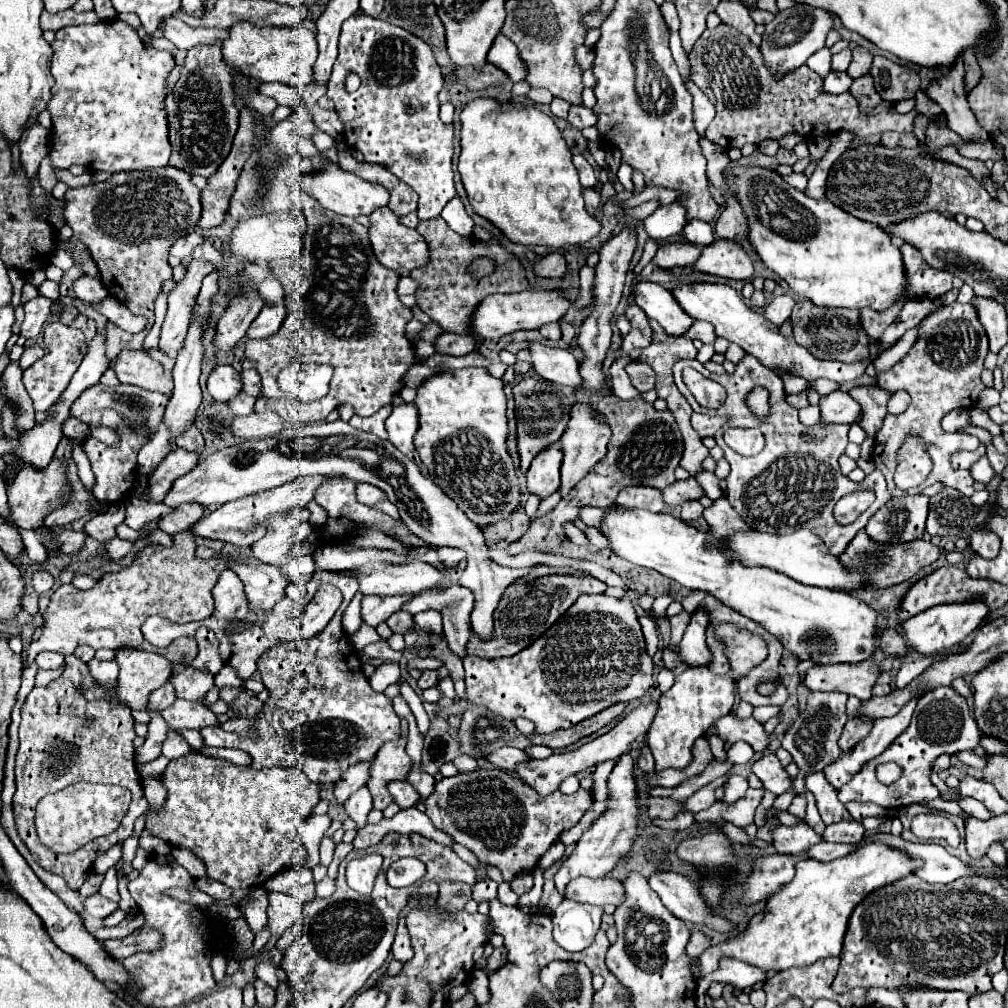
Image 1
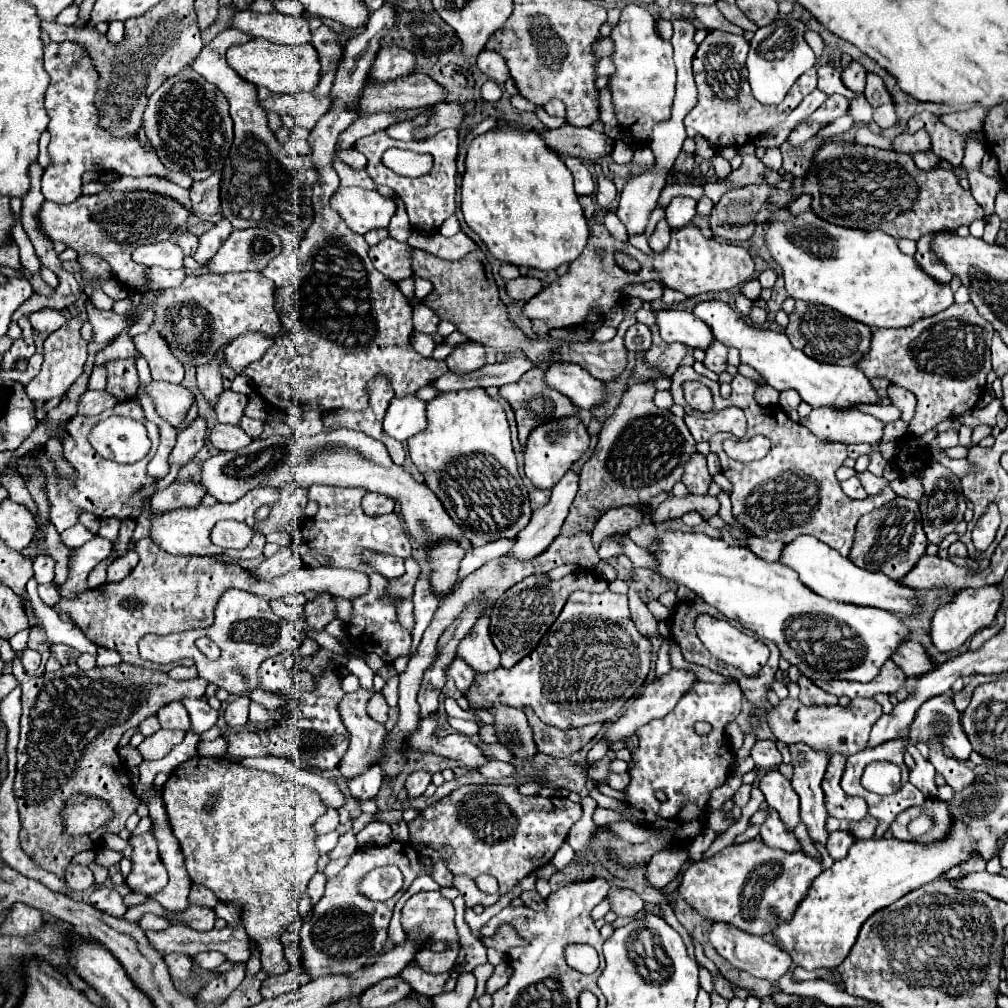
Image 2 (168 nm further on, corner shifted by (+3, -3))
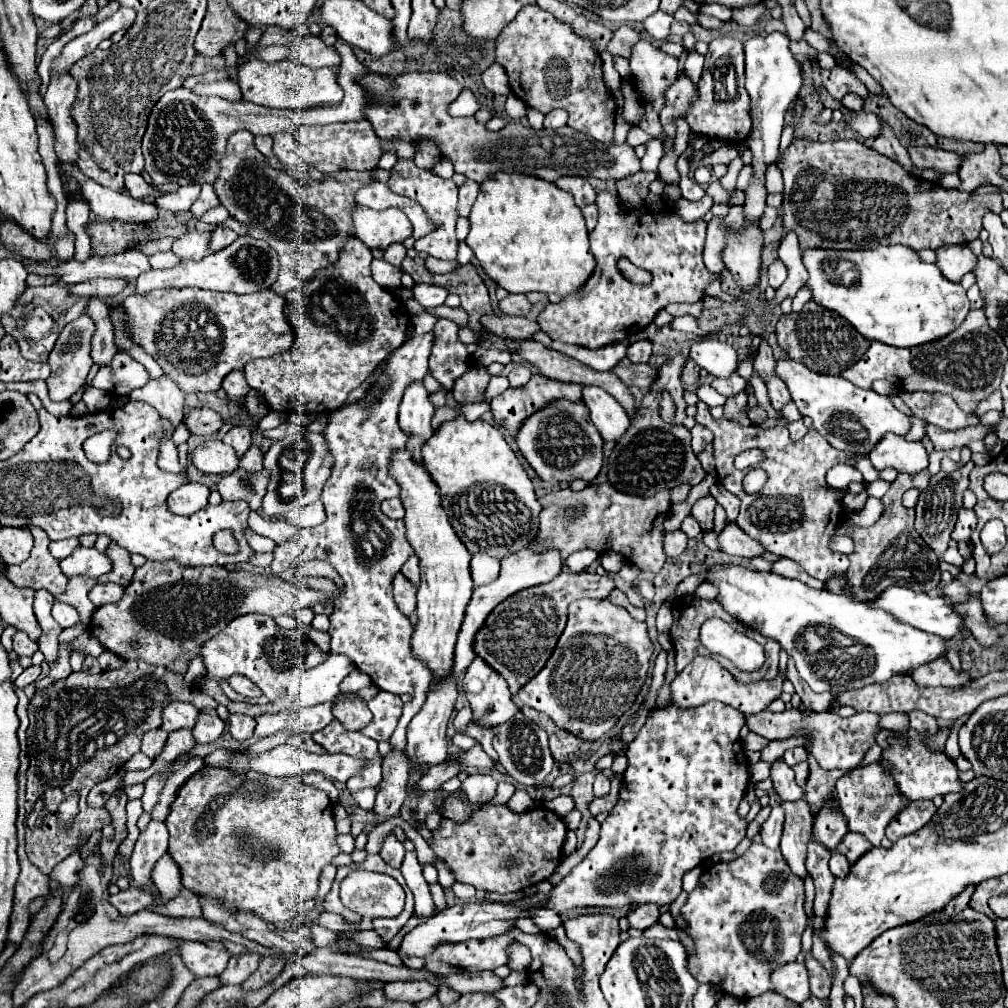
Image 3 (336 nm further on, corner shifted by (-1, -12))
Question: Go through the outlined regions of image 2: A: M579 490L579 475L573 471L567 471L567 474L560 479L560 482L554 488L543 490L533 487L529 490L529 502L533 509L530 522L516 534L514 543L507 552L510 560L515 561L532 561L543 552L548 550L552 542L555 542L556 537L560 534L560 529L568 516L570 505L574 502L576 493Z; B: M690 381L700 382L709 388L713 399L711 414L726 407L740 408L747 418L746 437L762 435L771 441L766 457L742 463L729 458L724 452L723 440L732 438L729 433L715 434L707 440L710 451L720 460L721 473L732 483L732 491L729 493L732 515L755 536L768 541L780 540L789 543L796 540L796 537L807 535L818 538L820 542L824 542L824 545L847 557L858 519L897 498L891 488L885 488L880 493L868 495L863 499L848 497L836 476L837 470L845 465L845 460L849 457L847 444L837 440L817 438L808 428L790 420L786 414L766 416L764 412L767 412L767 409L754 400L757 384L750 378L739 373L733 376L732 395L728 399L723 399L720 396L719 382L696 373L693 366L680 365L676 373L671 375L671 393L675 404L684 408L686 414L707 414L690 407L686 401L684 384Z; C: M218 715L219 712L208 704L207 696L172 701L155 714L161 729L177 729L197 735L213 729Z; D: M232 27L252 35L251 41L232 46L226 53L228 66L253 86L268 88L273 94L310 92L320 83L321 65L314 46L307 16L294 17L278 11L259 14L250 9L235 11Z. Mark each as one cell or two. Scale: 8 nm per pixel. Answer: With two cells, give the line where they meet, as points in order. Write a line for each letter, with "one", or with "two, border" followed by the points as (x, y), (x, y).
A: two, border (551, 489), (547, 502), (533, 509)
B: one
C: two, border (182, 701), (189, 718), (188, 731)
D: two, border (253, 38), (263, 37), (274, 43), (286, 45), (310, 43)

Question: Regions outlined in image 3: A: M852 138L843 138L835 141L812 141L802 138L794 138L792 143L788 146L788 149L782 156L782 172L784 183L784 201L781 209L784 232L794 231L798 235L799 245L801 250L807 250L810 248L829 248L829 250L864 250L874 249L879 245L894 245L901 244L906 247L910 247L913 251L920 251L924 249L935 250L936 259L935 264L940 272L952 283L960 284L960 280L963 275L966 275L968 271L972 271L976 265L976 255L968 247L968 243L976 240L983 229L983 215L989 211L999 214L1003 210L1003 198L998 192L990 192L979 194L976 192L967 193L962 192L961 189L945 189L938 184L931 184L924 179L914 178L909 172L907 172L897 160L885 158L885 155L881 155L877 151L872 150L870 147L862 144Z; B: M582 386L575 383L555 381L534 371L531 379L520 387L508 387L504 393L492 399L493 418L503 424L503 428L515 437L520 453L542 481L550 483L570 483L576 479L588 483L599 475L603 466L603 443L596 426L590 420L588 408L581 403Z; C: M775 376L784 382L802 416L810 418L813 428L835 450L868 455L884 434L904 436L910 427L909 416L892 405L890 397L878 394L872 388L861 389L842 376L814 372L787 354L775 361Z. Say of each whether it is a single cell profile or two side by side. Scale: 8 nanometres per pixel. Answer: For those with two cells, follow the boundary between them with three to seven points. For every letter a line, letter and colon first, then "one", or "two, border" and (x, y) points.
A: two, border (967, 244), (941, 244), (934, 249)
B: two, border (580, 402), (557, 399), (549, 403), (530, 415), (523, 422), (515, 436)
C: one

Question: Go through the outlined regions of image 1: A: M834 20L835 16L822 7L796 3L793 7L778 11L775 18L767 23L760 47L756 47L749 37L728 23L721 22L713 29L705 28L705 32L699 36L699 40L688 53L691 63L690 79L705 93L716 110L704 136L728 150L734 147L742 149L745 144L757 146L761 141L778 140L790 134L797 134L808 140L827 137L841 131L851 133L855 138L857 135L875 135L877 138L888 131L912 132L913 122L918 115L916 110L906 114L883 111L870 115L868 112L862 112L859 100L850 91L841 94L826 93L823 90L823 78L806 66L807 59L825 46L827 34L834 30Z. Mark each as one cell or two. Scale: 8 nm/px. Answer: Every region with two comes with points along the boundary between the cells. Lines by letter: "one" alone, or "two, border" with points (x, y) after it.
A: two, border (760, 47), (762, 59), (777, 76), (788, 69), (793, 69), (802, 64), (805, 65)

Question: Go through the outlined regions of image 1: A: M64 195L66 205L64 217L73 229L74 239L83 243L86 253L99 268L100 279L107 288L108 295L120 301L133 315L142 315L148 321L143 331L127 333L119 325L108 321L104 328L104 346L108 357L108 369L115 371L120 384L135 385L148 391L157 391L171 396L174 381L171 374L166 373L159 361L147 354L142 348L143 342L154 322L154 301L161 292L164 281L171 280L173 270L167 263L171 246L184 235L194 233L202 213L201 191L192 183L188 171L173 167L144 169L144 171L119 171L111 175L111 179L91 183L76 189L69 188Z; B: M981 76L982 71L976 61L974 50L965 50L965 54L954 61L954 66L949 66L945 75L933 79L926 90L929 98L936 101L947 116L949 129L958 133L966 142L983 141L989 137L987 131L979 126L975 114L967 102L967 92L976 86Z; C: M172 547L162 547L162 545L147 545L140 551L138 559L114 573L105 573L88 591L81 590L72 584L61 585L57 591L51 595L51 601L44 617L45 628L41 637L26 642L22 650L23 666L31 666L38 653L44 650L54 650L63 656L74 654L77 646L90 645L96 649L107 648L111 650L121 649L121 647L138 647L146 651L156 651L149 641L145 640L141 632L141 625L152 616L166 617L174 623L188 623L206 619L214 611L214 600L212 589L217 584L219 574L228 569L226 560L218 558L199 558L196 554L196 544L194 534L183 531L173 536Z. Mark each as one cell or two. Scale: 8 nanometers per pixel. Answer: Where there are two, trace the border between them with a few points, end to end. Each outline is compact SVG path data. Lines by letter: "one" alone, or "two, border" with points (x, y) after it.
A: two, border (141, 348), (122, 348), (108, 360)
B: two, border (963, 56), (963, 89), (966, 92)
C: one

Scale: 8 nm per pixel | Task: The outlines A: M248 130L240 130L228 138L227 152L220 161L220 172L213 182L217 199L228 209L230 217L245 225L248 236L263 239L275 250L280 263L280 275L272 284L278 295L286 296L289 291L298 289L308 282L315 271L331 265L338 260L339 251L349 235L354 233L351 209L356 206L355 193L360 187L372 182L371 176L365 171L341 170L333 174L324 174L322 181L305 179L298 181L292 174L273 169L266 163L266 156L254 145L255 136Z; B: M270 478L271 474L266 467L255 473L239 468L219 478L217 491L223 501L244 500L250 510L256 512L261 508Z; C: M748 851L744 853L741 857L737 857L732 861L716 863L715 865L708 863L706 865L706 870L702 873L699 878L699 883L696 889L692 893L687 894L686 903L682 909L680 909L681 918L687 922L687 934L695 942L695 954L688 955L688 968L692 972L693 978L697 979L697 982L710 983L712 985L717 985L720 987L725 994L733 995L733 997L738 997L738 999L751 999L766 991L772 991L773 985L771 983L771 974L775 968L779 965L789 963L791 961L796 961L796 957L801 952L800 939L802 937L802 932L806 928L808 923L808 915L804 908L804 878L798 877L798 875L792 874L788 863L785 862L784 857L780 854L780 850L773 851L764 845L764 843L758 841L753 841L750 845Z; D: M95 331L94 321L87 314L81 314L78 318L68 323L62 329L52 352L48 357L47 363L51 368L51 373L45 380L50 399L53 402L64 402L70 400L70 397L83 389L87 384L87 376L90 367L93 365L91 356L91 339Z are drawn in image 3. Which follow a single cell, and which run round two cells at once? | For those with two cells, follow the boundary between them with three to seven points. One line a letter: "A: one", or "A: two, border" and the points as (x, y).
A: one
B: one
C: one
D: one

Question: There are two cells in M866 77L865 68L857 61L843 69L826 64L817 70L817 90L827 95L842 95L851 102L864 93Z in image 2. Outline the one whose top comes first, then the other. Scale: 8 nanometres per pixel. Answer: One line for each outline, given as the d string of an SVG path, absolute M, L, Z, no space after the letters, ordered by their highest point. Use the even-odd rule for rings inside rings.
M853 61L847 68L841 69L841 82L844 83L846 88L852 90L857 95L864 93L866 77L865 68L857 61Z
M832 64L823 65L817 70L817 90L825 92L827 95L842 95L849 102L857 96L855 92L844 86L844 83L841 82L841 69Z

